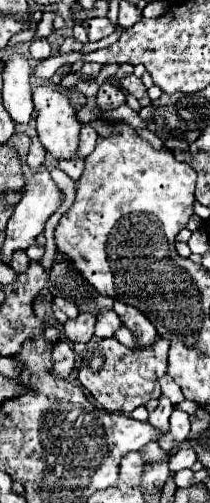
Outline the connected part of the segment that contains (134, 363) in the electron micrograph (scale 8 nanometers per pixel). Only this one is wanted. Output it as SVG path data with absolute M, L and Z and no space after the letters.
M101 339L101 341L95 341L93 345L89 345L87 349L87 355L93 351L93 349L101 349L105 353L105 365L101 367L101 373L89 373L89 367L85 365L85 359L83 359L83 365L79 369L79 381L81 385L97 399L97 403L107 409L107 411L133 411L135 407L139 405L145 405L147 401L151 399L157 399L161 395L161 387L159 387L159 377L153 367L151 367L151 361L153 361L153 347L143 347L143 349L129 349L125 345L121 345L117 339Z

